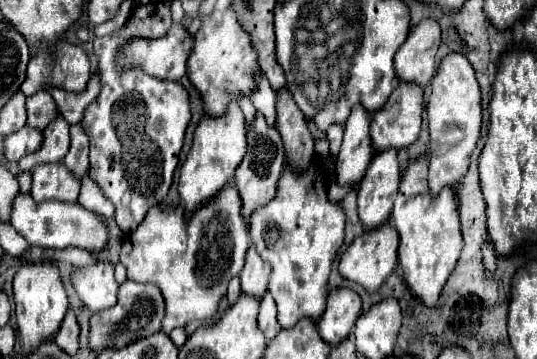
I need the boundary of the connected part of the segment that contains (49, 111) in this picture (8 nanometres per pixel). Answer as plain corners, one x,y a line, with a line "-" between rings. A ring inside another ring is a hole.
39,92
27,98
27,126
45,130
55,118
57,104
47,92

